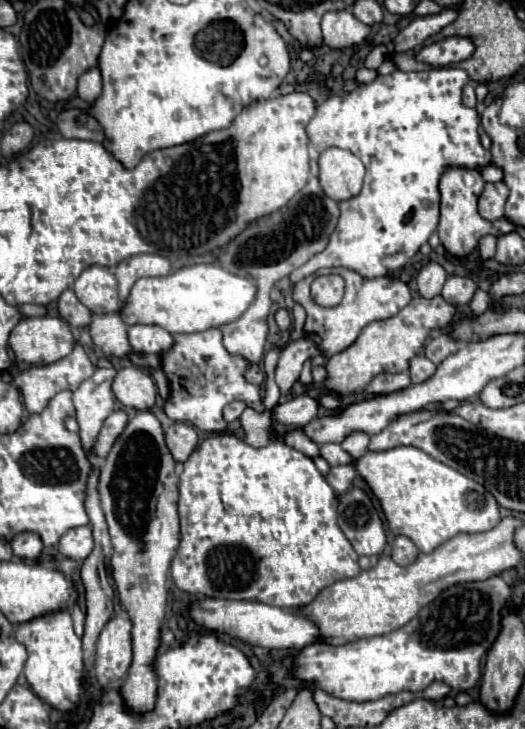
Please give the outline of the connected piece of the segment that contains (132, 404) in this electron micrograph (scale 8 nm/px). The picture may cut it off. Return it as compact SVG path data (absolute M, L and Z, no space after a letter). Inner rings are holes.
M136 365L120 369L112 389L124 407L136 411L148 411L156 403L156 383L152 375Z

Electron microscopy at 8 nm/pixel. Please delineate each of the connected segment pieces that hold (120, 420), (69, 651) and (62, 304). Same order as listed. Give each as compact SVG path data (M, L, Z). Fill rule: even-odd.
M122 409L114 411L114 413L106 419L106 423L104 423L104 427L102 427L100 435L98 435L98 441L96 441L96 445L94 445L94 455L96 455L96 457L104 459L104 457L110 453L114 441L116 441L116 439L120 437L120 433L122 433L122 429L126 429L126 421L128 421L128 419L130 419L128 413L122 411Z
M62 609L62 613L46 613L46 617L34 617L34 621L26 621L26 625L16 625L16 639L28 649L24 675L32 691L54 709L72 711L80 703L80 695L84 693L84 665L80 637L74 633L68 609Z
M66 289L62 293L62 297L58 299L58 311L60 311L62 319L66 319L74 327L86 327L86 325L90 325L92 313L90 313L90 309L86 309L78 301L78 297L74 295L72 289Z

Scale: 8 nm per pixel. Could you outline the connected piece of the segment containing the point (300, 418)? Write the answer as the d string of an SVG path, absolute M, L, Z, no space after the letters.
M300 395L300 397L294 397L290 401L278 403L272 409L272 417L278 423L282 423L286 427L292 427L292 429L304 427L316 415L318 415L318 403L312 397L308 397L308 395Z

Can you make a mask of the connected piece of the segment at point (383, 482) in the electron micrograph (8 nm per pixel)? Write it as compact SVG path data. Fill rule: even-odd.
M326 443L320 447L320 455L332 467L354 463L356 471L380 501L390 531L412 539L422 553L432 553L440 543L458 533L490 531L500 521L500 505L480 483L432 459L416 447L394 447L382 453L366 451L354 461L354 457L338 443Z

